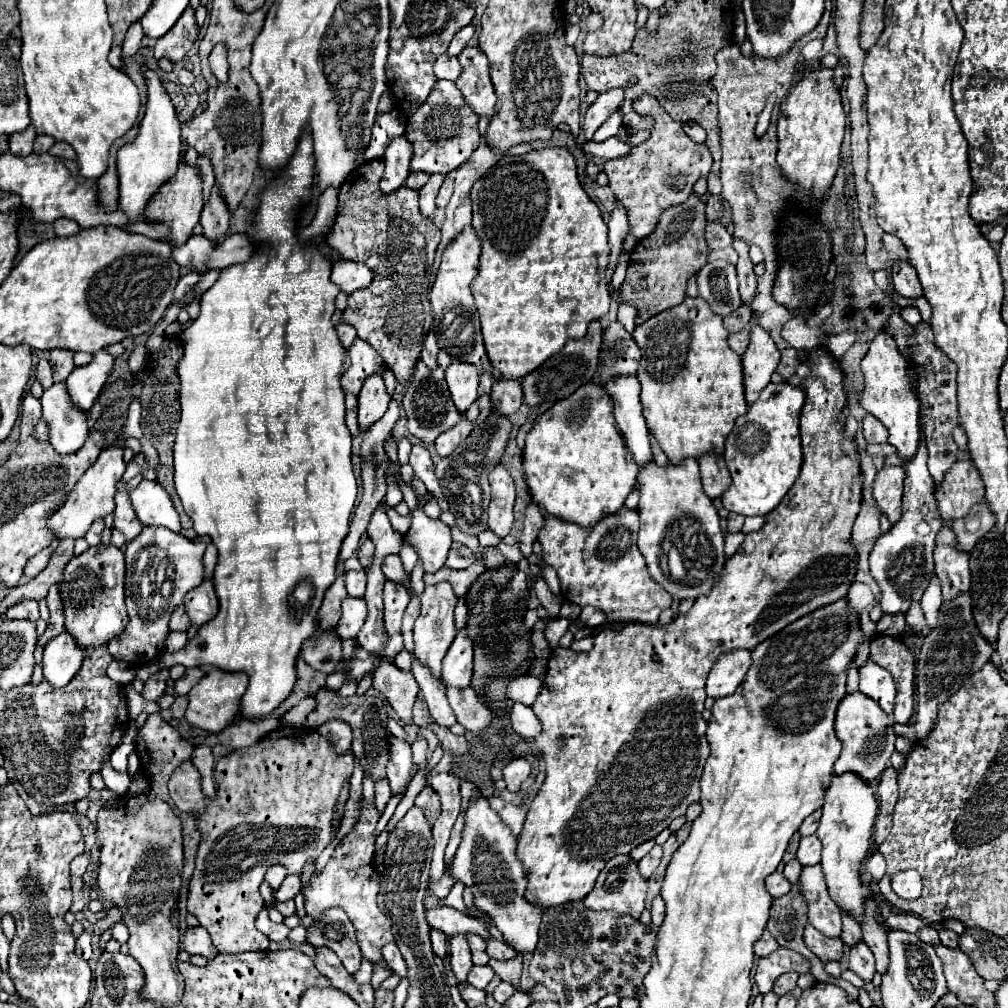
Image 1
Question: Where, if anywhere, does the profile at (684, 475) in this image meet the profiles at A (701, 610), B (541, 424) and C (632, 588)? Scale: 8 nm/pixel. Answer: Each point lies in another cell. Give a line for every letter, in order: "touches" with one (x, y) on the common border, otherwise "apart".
A: touches (715, 583)
B: touches (636, 477)
C: touches (645, 559)

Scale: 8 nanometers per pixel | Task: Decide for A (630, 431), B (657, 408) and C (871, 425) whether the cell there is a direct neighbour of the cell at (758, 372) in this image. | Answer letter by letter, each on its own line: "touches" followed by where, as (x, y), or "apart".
A: apart
B: touches (742, 381)
C: apart

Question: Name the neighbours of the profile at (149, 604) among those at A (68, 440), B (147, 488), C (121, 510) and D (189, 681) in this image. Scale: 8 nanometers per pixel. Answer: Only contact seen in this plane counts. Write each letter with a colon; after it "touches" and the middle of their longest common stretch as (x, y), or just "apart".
A: apart
B: touches (162, 527)
C: touches (134, 537)
D: apart

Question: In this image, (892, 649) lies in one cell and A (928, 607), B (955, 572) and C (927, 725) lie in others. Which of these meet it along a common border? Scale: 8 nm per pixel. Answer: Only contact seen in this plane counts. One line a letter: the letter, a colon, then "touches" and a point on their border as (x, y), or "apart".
A: apart
B: apart
C: touches (915, 691)

